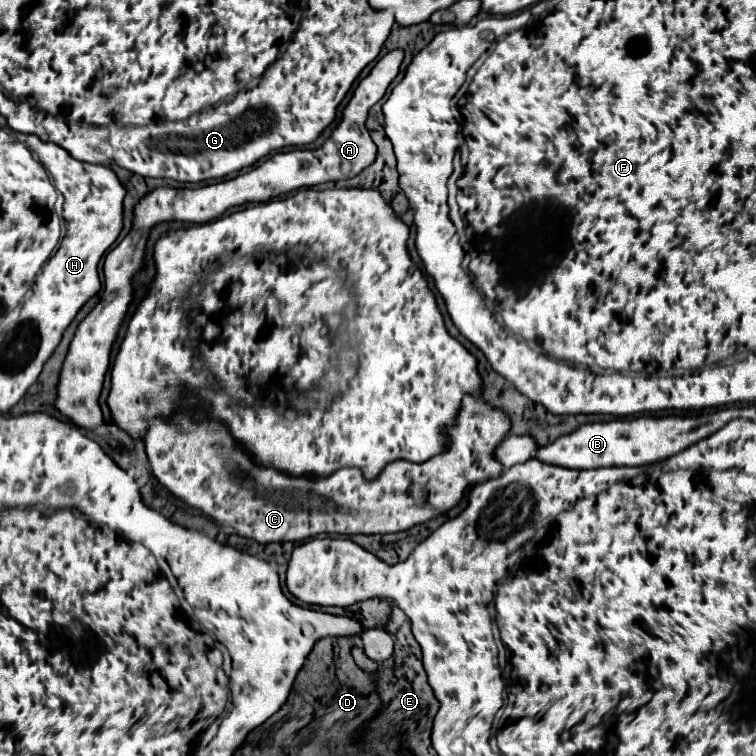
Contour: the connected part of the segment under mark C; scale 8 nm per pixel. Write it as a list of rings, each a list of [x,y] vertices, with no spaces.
[[[466,396],[462,400],[462,410],[458,414],[458,424],[450,428],[450,448],[440,456],[430,458],[428,462],[414,464],[406,460],[396,460],[388,464],[376,480],[366,480],[358,468],[340,468],[332,476],[322,480],[306,480],[296,476],[286,476],[282,472],[274,472],[268,468],[260,468],[252,464],[250,456],[242,446],[234,444],[232,436],[218,422],[206,420],[196,424],[192,420],[192,412],[180,410],[172,422],[154,420],[146,434],[146,454],[150,460],[152,476],[158,480],[162,488],[166,488],[174,498],[182,500],[190,508],[200,510],[204,516],[210,516],[216,524],[230,526],[238,536],[252,538],[260,544],[270,542],[286,542],[286,540],[306,540],[316,534],[390,534],[410,530],[416,524],[422,524],[434,516],[444,514],[454,508],[464,490],[490,480],[502,474],[502,464],[494,460],[494,448],[506,438],[510,430],[510,418],[502,412],[486,404],[482,398]]]

